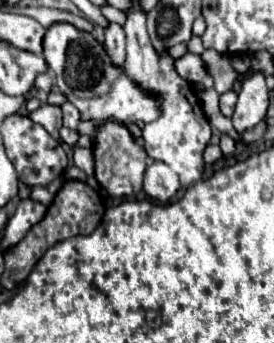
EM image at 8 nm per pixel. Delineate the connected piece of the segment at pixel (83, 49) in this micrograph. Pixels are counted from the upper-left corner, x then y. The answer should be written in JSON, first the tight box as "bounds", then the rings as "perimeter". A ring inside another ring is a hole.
{"bounds":[42,22,162,122],"perimeter":[[[56,22],[46,30],[42,46],[46,66],[56,74],[56,86],[80,110],[80,120],[104,120],[114,116],[120,122],[152,122],[160,116],[162,98],[132,82],[124,68],[112,64],[104,44],[90,32],[78,30],[68,22]]]}

